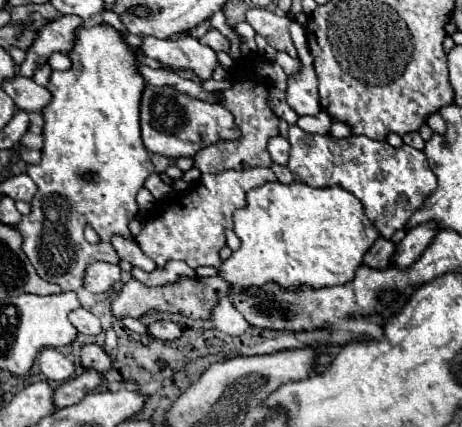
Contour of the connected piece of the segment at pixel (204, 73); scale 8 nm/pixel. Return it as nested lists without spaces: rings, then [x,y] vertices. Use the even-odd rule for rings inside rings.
[[[144,37],[142,51],[148,57],[162,61],[172,69],[192,69],[198,77],[210,79],[212,71],[218,67],[216,51],[202,45],[194,37],[176,37],[176,39],[156,39]]]

